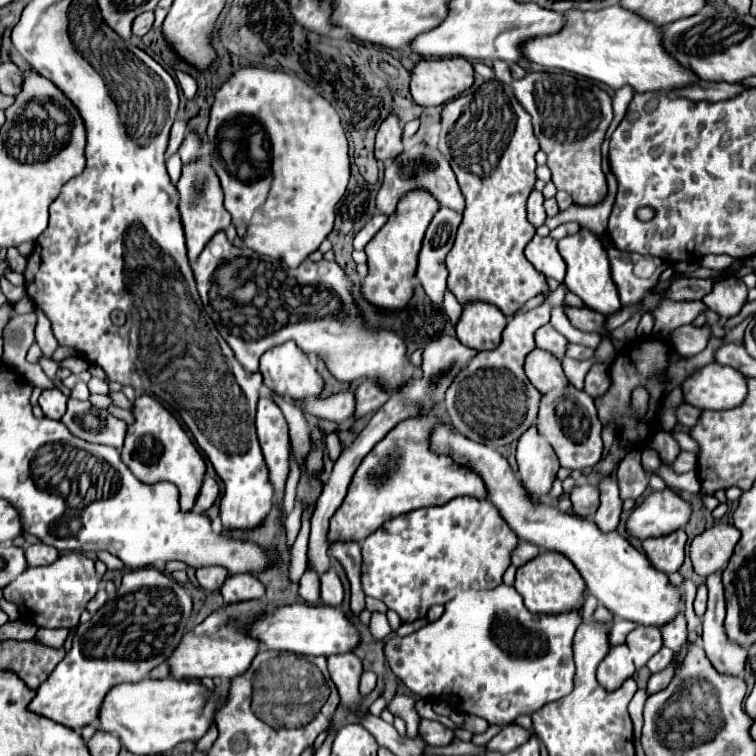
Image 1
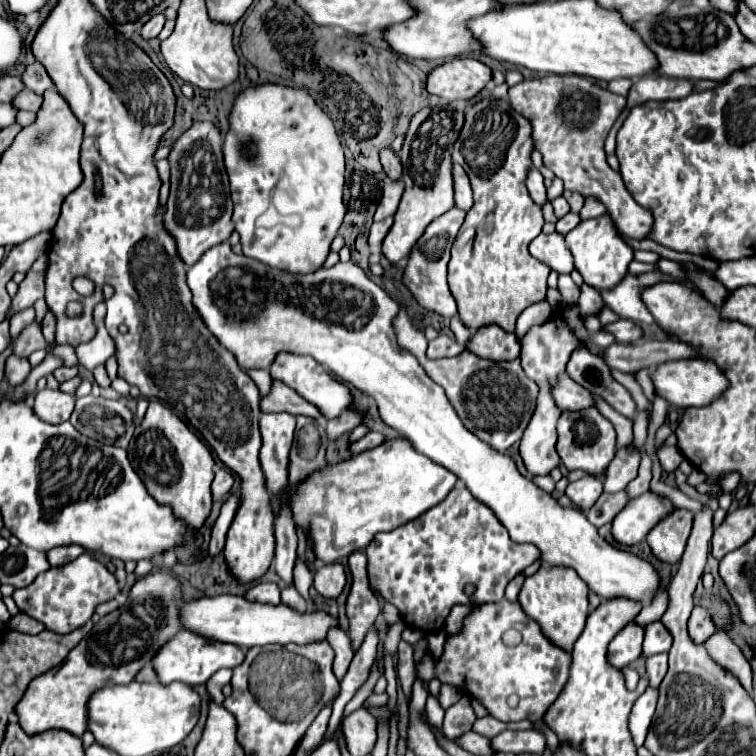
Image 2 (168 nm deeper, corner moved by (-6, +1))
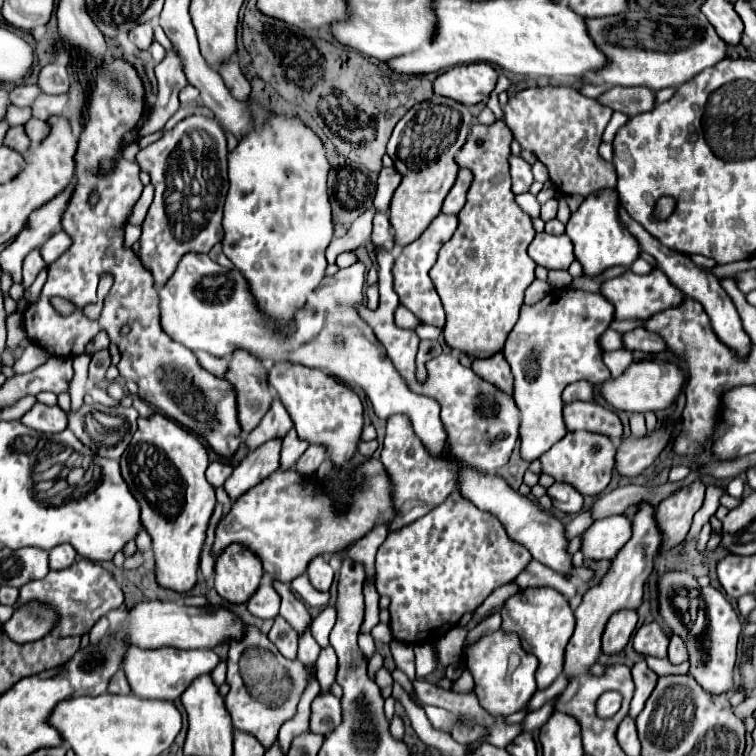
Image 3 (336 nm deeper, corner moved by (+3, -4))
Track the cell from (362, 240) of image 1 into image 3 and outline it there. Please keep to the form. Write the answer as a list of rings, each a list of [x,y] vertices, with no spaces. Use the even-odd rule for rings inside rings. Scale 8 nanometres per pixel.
[[[375,213],[371,239],[377,247],[389,247],[393,243],[393,229],[389,223],[389,213]]]

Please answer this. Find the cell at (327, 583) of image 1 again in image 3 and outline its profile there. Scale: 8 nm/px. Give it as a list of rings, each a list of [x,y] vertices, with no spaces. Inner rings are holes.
[[[321,555],[315,557],[315,559],[309,563],[307,575],[309,575],[311,585],[313,585],[315,589],[319,589],[319,591],[329,591],[329,587],[331,587],[331,583],[333,583],[333,569],[331,569],[331,565],[329,565]]]

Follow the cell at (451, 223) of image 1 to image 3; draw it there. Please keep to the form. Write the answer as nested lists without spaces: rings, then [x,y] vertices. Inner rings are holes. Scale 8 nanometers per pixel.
[[[439,213],[429,223],[429,227],[423,231],[423,235],[417,241],[413,241],[407,247],[403,247],[399,259],[395,261],[395,293],[399,295],[399,303],[405,305],[421,323],[435,325],[435,327],[443,327],[445,325],[445,311],[443,311],[441,299],[439,299],[439,295],[437,295],[437,291],[435,291],[435,287],[431,283],[429,269],[435,265],[437,251],[441,249],[441,245],[453,237],[457,225],[459,225],[457,215]]]

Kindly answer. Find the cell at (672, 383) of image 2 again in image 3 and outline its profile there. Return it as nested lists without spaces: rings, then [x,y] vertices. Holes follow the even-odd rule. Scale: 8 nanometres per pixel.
[[[637,361],[631,363],[623,375],[619,377],[611,377],[607,381],[603,381],[601,385],[601,397],[619,411],[661,411],[661,409],[669,409],[671,405],[675,405],[679,389],[683,385],[683,371],[667,361]]]

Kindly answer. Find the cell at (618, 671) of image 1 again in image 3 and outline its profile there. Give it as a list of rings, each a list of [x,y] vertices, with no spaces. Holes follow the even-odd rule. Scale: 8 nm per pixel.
[[[617,611],[605,625],[603,653],[619,653],[631,639],[637,625],[637,611]]]

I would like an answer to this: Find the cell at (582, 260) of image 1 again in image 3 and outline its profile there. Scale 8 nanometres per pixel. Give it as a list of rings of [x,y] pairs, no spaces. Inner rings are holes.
[[[601,189],[585,197],[581,207],[571,215],[567,223],[567,235],[573,241],[575,259],[581,261],[583,273],[589,277],[595,277],[619,263],[631,265],[639,257],[637,239],[627,231],[625,223],[619,219],[619,205],[621,201],[615,189]]]

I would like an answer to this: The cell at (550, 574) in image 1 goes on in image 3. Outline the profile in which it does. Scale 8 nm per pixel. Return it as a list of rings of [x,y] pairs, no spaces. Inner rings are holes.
[[[551,587],[523,589],[521,593],[517,593],[505,601],[505,605],[501,609],[501,619],[503,619],[501,629],[507,633],[515,633],[521,641],[521,647],[539,659],[539,667],[535,671],[537,689],[539,691],[547,689],[563,671],[565,645],[575,627],[575,617],[573,617],[573,611],[571,611],[567,599]]]

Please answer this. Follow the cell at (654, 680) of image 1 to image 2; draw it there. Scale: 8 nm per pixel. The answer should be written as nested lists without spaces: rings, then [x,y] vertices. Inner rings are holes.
[[[648,686],[646,692],[636,700],[632,714],[630,714],[630,730],[632,730],[632,738],[636,746],[644,744],[652,714],[656,710],[656,702],[658,702],[658,688]]]

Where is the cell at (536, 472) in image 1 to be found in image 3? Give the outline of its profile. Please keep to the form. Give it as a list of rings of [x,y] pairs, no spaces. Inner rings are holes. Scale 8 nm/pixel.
[[[571,287],[549,291],[539,303],[521,307],[519,321],[505,341],[503,355],[507,363],[511,365],[511,371],[515,377],[513,399],[521,413],[519,435],[521,435],[521,457],[523,459],[527,461],[539,459],[545,451],[549,451],[549,447],[553,447],[559,439],[565,437],[567,427],[563,421],[561,393],[567,385],[575,381],[583,381],[583,379],[593,385],[599,385],[611,377],[609,369],[603,363],[603,349],[599,345],[599,337],[605,333],[605,329],[611,325],[613,319],[615,319],[613,305],[601,293],[589,293],[589,291],[579,291]]]

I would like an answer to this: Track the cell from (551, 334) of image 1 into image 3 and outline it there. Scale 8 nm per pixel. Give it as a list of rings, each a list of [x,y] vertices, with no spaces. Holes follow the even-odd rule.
[[[579,381],[567,387],[563,391],[563,403],[571,403],[571,401],[593,401],[593,385],[587,381]]]

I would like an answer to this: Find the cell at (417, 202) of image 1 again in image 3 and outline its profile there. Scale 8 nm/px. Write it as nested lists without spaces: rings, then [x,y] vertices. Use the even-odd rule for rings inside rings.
[[[433,95],[427,101],[415,103],[395,125],[387,143],[387,155],[401,173],[401,185],[391,201],[391,225],[395,229],[395,243],[407,245],[427,229],[427,225],[441,213],[443,199],[457,179],[459,165],[455,153],[465,145],[471,127],[471,111],[447,97]]]

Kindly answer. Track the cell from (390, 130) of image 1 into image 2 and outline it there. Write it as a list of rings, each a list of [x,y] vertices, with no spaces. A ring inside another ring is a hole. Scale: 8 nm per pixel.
[[[392,148],[380,150],[380,162],[382,162],[386,174],[390,176],[390,180],[396,180],[396,178],[402,176],[402,162],[400,162],[400,158],[396,156],[396,152]]]

